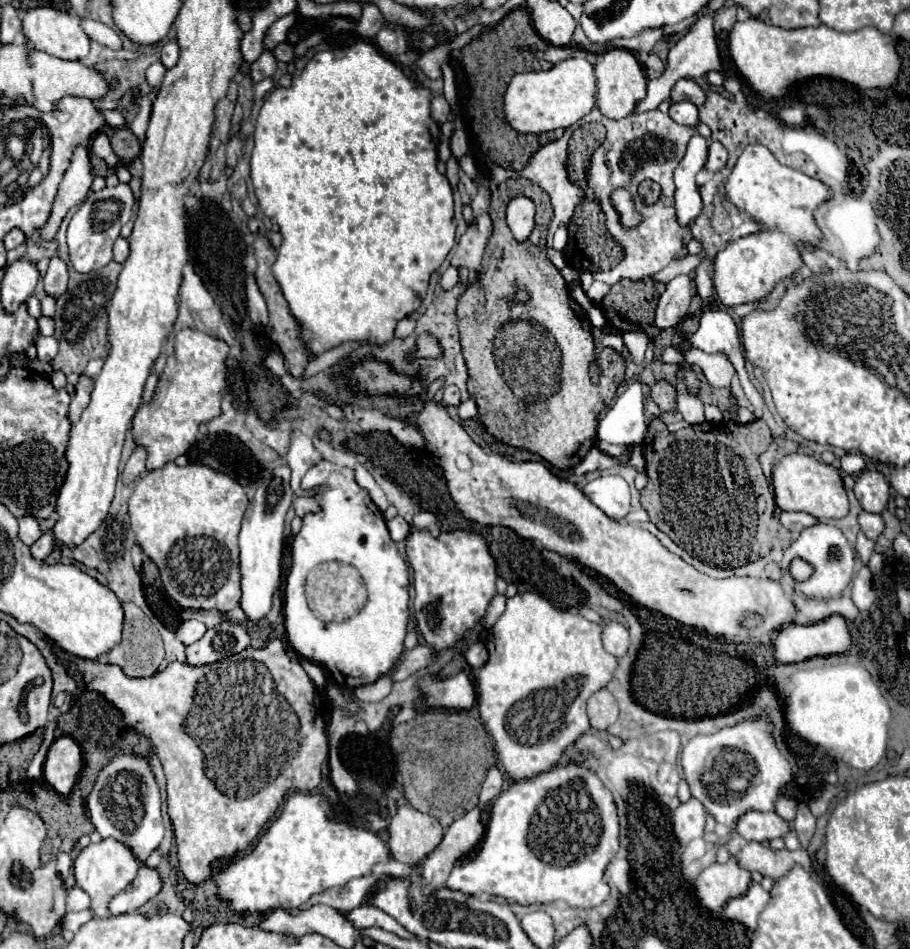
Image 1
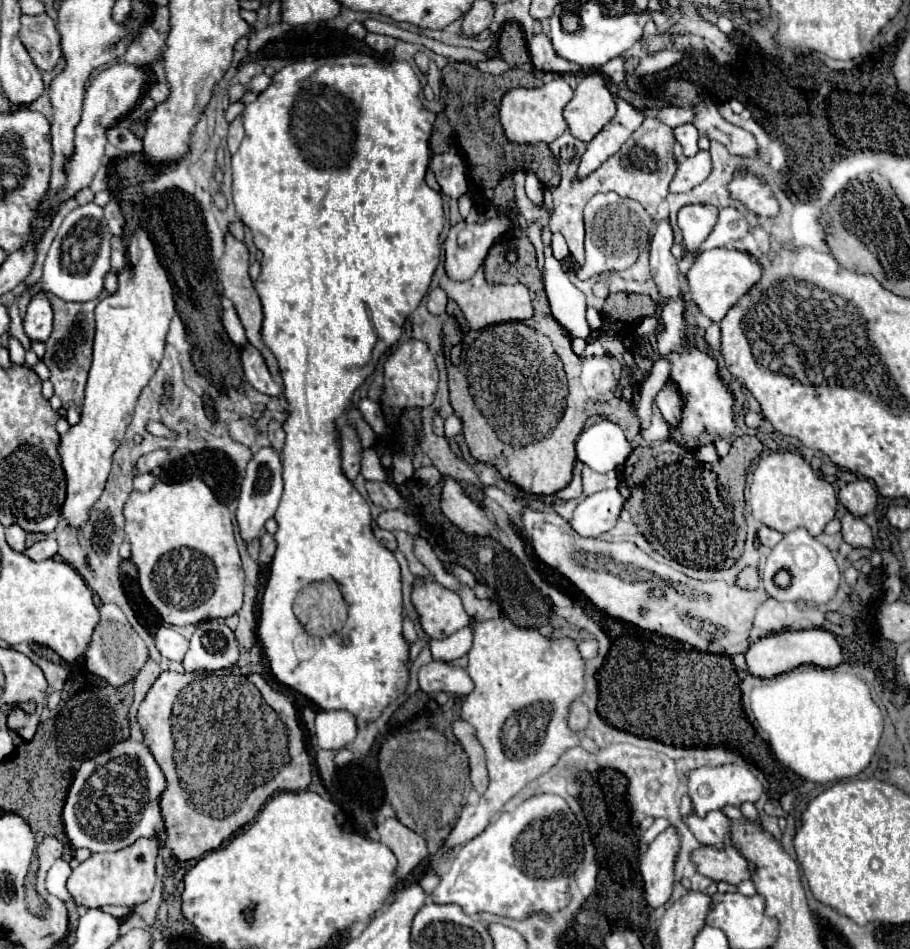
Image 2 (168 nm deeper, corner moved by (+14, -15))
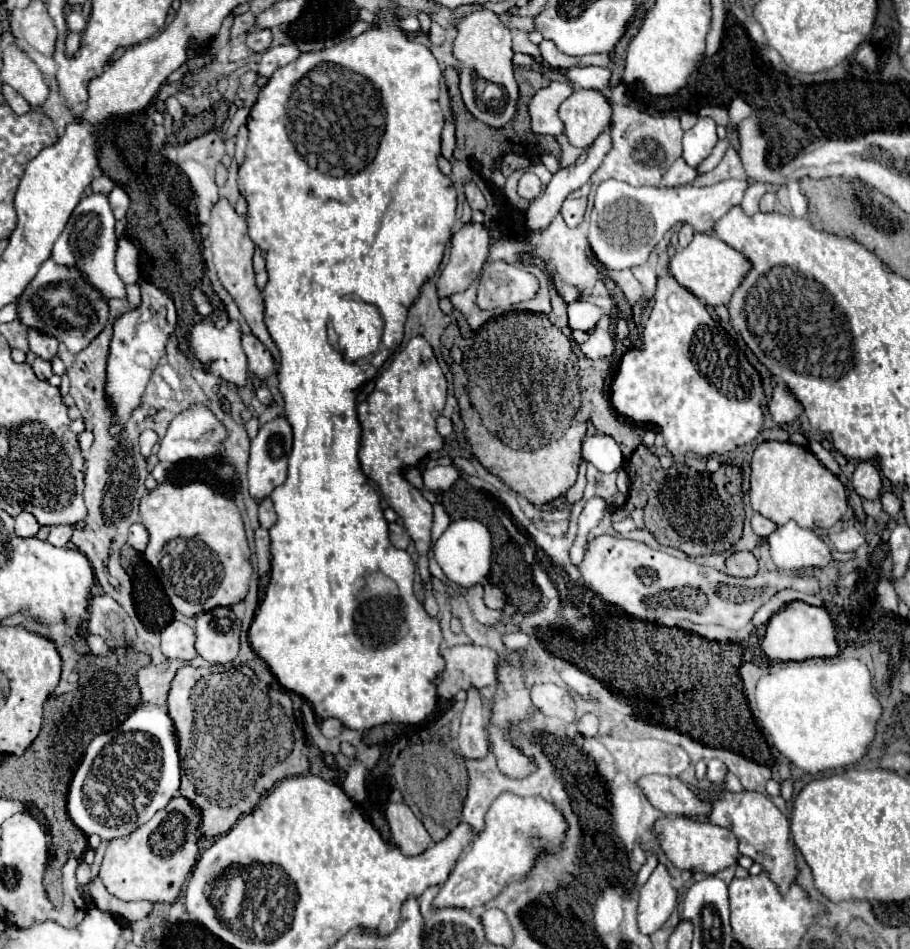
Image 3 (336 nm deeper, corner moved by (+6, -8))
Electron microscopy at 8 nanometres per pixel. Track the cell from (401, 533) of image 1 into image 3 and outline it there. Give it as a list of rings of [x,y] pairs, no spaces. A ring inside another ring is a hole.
[[[390,523],[390,541],[392,541],[394,547],[406,549],[408,543],[410,543],[410,537],[408,537],[408,533],[406,533],[406,529],[402,525]]]

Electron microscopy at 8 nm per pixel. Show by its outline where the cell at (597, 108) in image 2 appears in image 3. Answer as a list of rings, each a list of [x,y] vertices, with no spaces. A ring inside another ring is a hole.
[[[596,89],[574,91],[560,107],[558,117],[564,123],[564,135],[570,145],[586,149],[610,127],[612,109],[606,97]]]

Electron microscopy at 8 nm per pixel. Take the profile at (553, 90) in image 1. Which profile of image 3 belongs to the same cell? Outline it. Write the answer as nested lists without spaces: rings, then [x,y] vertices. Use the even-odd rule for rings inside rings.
[[[552,81],[548,87],[540,89],[530,101],[530,117],[532,117],[532,131],[540,135],[554,135],[562,133],[562,121],[558,121],[558,105],[572,95],[570,83]]]

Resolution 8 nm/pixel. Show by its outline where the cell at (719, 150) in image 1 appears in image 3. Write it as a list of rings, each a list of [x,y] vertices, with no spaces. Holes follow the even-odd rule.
[[[682,159],[674,161],[674,165],[664,173],[662,181],[660,181],[660,187],[680,187],[680,185],[686,185],[686,183],[692,183],[694,179],[698,177],[696,169],[686,165]]]

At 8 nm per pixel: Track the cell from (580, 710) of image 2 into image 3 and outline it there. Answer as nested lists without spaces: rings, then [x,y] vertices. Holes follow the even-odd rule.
[[[536,683],[530,687],[530,699],[546,717],[556,717],[568,723],[576,721],[576,703],[566,687],[558,687],[554,683]]]

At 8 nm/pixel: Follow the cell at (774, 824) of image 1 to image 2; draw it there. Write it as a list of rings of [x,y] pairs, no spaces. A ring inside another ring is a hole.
[[[710,812],[706,818],[690,816],[686,820],[688,828],[700,840],[700,844],[710,848],[728,848],[730,842],[730,818],[724,812]]]

